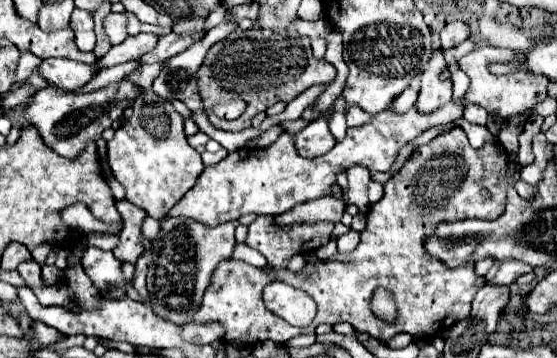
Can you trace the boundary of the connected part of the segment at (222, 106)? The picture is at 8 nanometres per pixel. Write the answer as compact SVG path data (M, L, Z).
M241 99L237 101L227 101L227 103L219 103L213 107L213 113L221 119L237 119L241 117L241 113L247 109L247 103L243 103Z

